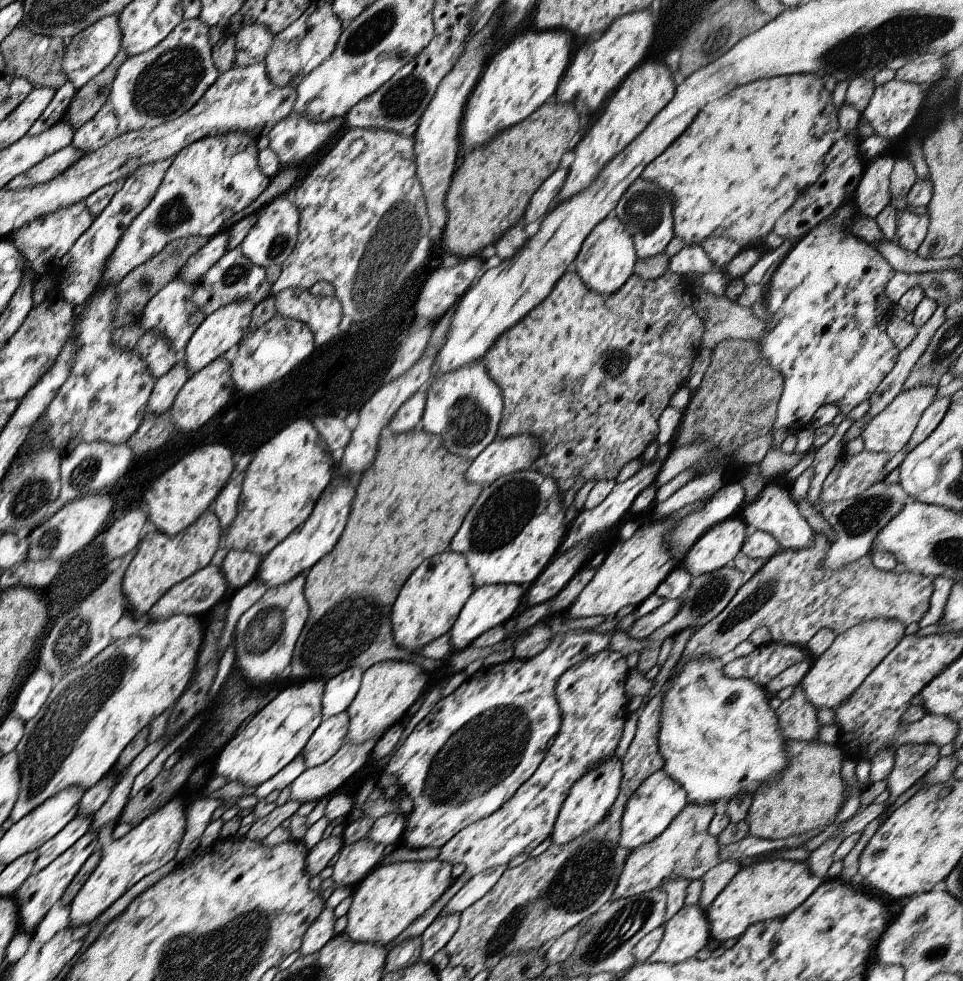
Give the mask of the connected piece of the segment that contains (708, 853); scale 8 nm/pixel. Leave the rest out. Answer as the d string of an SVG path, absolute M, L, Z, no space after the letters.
M688 803L664 830L660 837L636 850L629 852L622 874L616 882L611 901L634 897L655 889L661 889L674 878L686 878L693 881L700 879L706 870L720 864L719 846L716 837L708 833L710 822L715 814L714 804Z

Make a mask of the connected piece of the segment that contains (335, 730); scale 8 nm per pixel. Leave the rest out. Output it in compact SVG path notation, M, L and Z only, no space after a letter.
M346 711L325 717L303 749L305 769L330 760L344 746L349 727L350 720Z

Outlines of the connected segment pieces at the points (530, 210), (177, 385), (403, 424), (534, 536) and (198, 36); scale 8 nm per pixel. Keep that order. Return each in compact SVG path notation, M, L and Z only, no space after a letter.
M566 151L562 155L554 174L536 190L536 194L532 196L532 200L530 200L530 204L528 204L528 208L526 208L526 212L524 212L526 224L530 224L530 222L542 218L542 216L549 211L552 200L556 198L556 194L558 194L560 188L563 187L570 163L574 160L574 157L573 151Z
M186 362L176 363L164 376L156 379L149 396L147 413L159 415L170 410L180 389L188 382L190 372Z
M422 388L404 401L388 424L392 434L414 431L420 427L426 397L425 388Z
M532 469L502 476L483 488L448 546L449 551L466 556L476 588L496 584L518 584L518 586L527 587L542 574L549 563L556 558L558 548L562 545L568 530L566 518L562 512L556 516L550 516L546 512L549 500L557 496L556 482Z
M199 18L183 19L174 30L159 42L154 48L129 56L118 68L107 102L92 120L86 122L80 129L75 130L72 146L76 150L90 153L116 140L116 138L140 129L153 129L158 125L170 122L188 112L200 100L200 97L216 82L220 76L211 57L209 26Z

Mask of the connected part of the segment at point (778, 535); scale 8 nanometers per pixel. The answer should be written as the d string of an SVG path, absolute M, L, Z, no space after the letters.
M773 480L766 484L764 490L758 494L758 500L743 504L739 515L746 524L746 538L750 537L756 530L768 532L778 542L779 549L790 553L812 545L816 532L800 514L799 506L790 495L790 489L781 480Z

